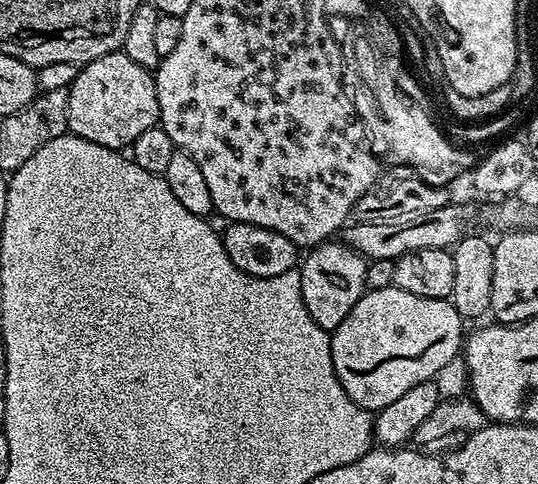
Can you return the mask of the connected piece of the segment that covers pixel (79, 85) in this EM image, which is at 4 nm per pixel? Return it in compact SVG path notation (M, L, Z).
M122 51L87 62L67 91L67 132L90 139L90 143L124 151L131 147L138 135L142 135L142 131L150 131L160 124L155 76Z

